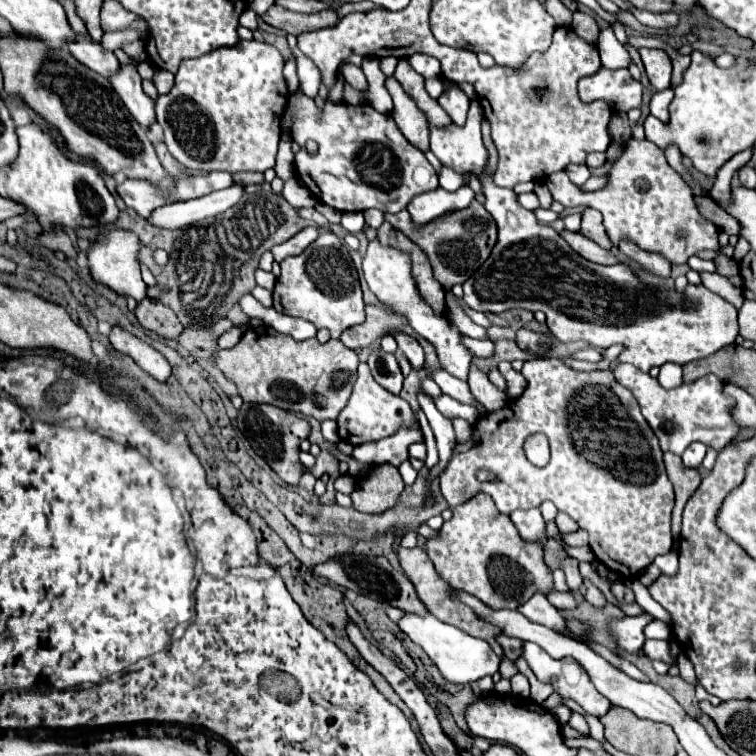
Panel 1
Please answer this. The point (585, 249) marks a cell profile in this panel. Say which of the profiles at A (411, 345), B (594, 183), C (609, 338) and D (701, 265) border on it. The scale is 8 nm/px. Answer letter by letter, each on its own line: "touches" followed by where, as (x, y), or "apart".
A: apart
B: apart
C: touches (582, 256)
D: apart

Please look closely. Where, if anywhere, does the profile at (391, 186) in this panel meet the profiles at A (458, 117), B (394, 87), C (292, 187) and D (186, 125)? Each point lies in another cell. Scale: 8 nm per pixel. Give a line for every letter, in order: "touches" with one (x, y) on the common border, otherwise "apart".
A: apart
B: touches (404, 135)
C: touches (306, 188)
D: touches (286, 104)

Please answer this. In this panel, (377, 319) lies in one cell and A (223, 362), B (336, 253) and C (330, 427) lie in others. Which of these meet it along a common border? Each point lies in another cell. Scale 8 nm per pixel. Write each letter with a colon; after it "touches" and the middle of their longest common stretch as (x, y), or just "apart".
A: touches (346, 345)
B: touches (356, 324)
C: apart

